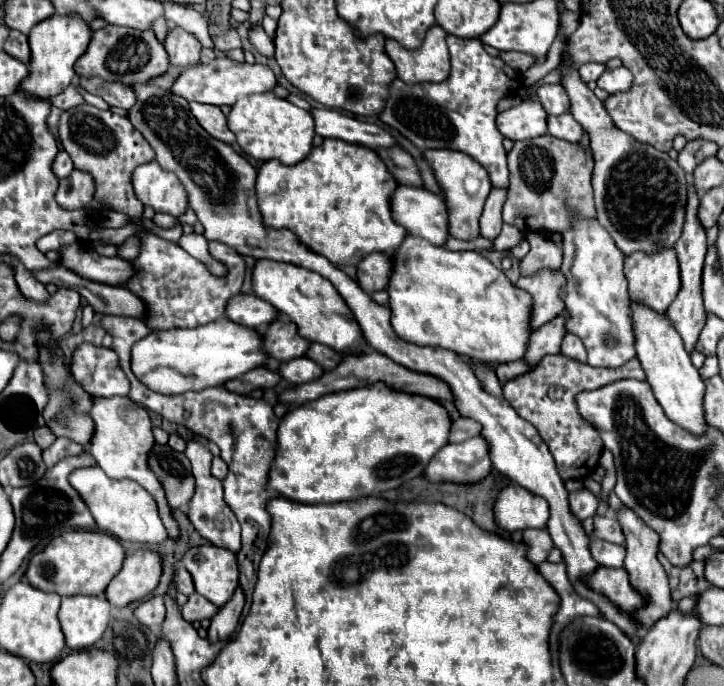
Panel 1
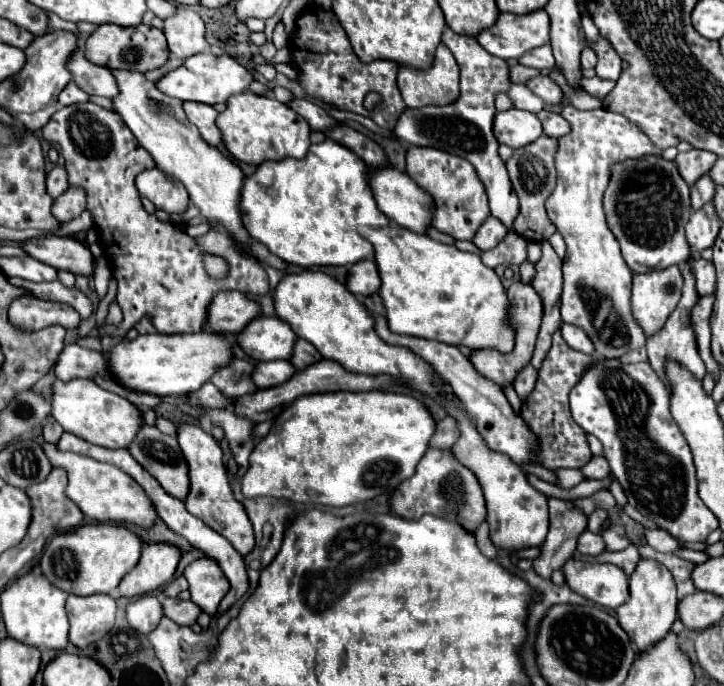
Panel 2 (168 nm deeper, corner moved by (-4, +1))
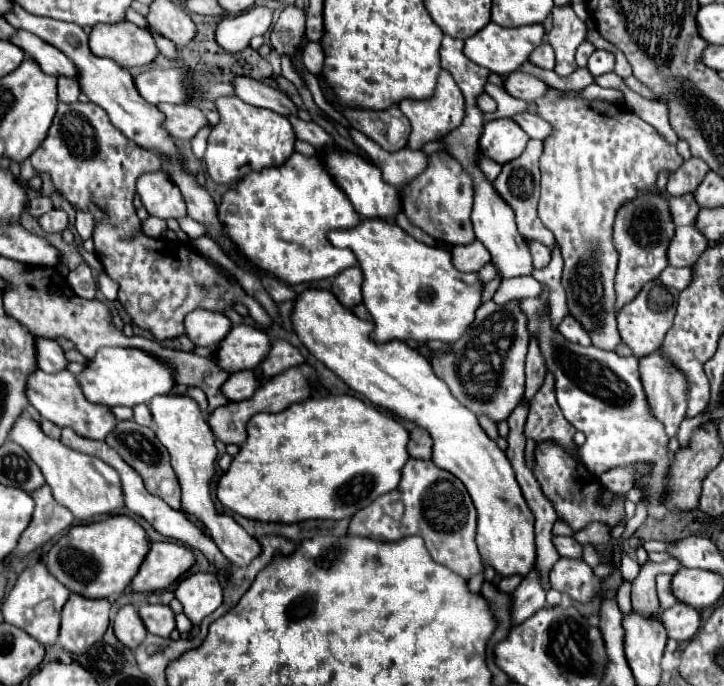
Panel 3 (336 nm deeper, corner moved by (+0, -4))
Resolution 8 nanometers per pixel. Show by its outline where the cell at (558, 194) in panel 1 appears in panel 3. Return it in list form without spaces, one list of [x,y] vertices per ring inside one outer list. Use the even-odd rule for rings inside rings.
[[[531,140],[525,148],[525,152],[503,164],[503,170],[501,174],[497,176],[497,180],[493,182],[497,192],[503,196],[503,200],[515,210],[515,222],[517,222],[517,228],[519,228],[519,234],[525,238],[525,240],[537,240],[541,244],[545,244],[547,248],[555,248],[557,240],[553,238],[551,230],[547,230],[539,216],[537,216],[537,200],[539,200],[539,178],[541,178],[541,172],[539,172],[539,156],[543,152],[543,142],[541,140]]]

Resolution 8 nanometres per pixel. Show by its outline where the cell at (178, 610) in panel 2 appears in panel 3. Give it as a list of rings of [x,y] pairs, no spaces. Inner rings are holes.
[[[141,604],[139,616],[143,624],[147,626],[147,632],[157,636],[169,636],[175,630],[175,612],[169,606],[153,606],[153,604]]]

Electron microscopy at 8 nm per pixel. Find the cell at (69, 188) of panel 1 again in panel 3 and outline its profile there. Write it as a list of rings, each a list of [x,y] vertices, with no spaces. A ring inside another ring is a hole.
[[[51,210],[39,218],[39,224],[47,232],[63,232],[69,226],[69,216],[65,210]]]

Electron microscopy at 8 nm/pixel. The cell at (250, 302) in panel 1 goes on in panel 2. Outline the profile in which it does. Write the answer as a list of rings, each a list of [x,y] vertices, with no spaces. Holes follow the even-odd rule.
[[[219,291],[207,311],[207,329],[219,331],[219,335],[237,335],[259,313],[259,305],[239,291]]]

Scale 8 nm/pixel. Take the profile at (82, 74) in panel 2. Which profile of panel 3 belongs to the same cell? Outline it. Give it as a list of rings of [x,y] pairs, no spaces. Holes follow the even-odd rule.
[[[17,32],[15,40],[11,40],[19,48],[23,48],[39,66],[45,74],[51,76],[67,76],[71,80],[79,82],[79,68],[55,46],[39,40],[39,36],[31,32]]]

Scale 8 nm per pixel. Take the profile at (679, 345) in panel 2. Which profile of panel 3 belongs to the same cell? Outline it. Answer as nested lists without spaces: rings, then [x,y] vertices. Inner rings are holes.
[[[659,350],[651,352],[649,356],[639,358],[639,372],[641,372],[641,380],[643,380],[643,388],[647,392],[647,400],[651,404],[651,410],[655,412],[655,418],[663,422],[665,432],[669,436],[675,436],[679,430],[679,424],[685,418],[687,412],[687,398],[689,398],[689,386],[687,386],[687,378],[683,376],[683,372],[679,372],[679,368],[675,368],[667,356]]]

